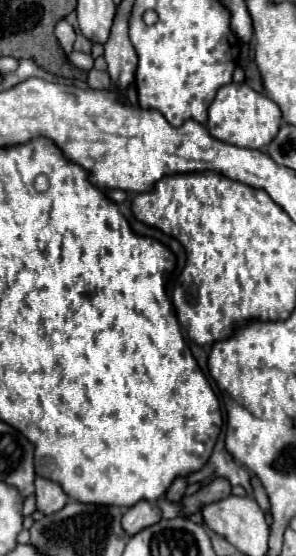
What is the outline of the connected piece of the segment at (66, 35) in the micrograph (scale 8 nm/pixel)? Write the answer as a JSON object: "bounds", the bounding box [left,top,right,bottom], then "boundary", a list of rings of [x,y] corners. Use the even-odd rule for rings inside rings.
{"bounds":[55,20,75,54],"boundary":[[[59,20],[57,26],[55,26],[55,36],[57,36],[61,48],[65,50],[65,54],[71,54],[71,48],[73,48],[73,42],[75,42],[73,26],[67,20]]]}

